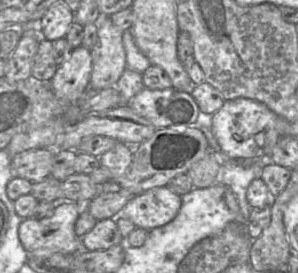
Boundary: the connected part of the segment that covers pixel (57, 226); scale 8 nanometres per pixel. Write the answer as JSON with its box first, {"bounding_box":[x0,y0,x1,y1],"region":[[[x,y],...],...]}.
{"bounding_box":[19,202,86,256],"region":[[[59,202],[51,217],[40,220],[26,218],[19,226],[19,239],[29,255],[43,256],[55,252],[75,254],[82,250],[81,238],[75,233],[75,223],[86,203]]]}

